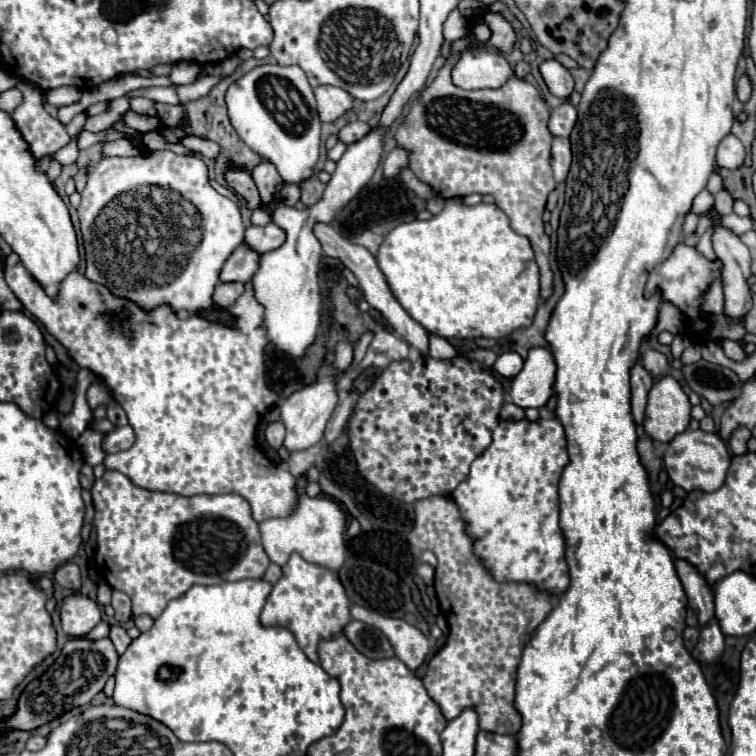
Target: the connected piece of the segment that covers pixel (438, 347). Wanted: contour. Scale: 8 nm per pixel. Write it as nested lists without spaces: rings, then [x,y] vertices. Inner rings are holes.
[[[429,334],[429,356],[439,358],[439,360],[449,360],[459,356],[459,348],[453,346],[447,338],[441,338],[437,334]]]

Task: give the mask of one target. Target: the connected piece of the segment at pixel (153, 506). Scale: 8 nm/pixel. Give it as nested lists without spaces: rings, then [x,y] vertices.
[[[105,470],[91,486],[91,496],[95,506],[93,524],[97,530],[97,572],[113,590],[121,590],[131,598],[135,616],[149,614],[157,618],[171,600],[181,598],[195,584],[211,586],[261,578],[269,566],[269,558],[261,546],[259,522],[253,518],[249,502],[239,494],[179,496],[171,492],[151,492],[135,486],[117,470]]]

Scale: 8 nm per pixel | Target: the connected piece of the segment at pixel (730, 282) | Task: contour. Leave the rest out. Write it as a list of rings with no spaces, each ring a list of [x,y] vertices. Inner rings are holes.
[[[711,208],[707,216],[713,222],[713,250],[723,262],[725,314],[745,316],[751,308],[751,290],[747,286],[747,276],[751,274],[749,250],[737,234],[733,234],[719,222],[721,214],[715,208]]]

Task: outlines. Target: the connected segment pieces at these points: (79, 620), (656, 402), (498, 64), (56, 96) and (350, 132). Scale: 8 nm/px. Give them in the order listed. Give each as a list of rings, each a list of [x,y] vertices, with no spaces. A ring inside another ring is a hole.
[[[75,592],[67,596],[61,604],[61,626],[65,634],[83,636],[101,620],[101,610],[97,602]]]
[[[663,376],[657,384],[653,384],[649,392],[647,412],[645,412],[645,422],[643,422],[645,432],[657,442],[671,442],[677,434],[687,430],[689,420],[691,420],[691,404],[689,404],[687,394],[681,390],[677,380],[673,380],[671,376]]]
[[[481,48],[465,50],[453,68],[453,82],[465,90],[501,88],[511,76],[513,70],[501,54]]]
[[[63,86],[49,90],[45,93],[46,102],[59,108],[77,102],[81,98],[81,90],[77,88],[69,88],[69,86]]]
[[[355,120],[355,122],[345,124],[345,126],[339,130],[339,134],[337,134],[337,136],[339,136],[339,140],[341,140],[341,142],[345,142],[345,144],[353,144],[353,142],[361,140],[369,130],[371,130],[371,126],[369,126],[369,124]]]

